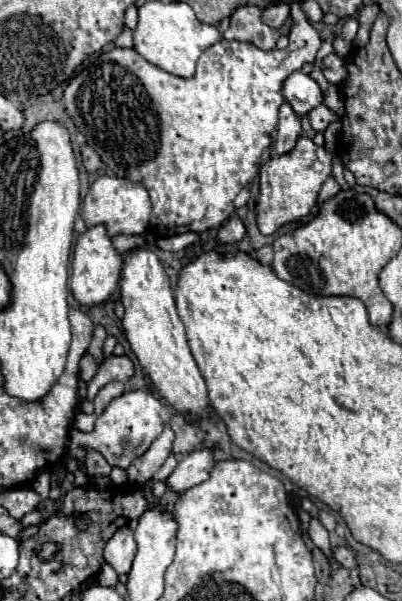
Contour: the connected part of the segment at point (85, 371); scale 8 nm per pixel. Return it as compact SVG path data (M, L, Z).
M86 353L86 355L82 357L82 361L80 361L80 379L82 379L84 383L90 383L92 377L96 375L96 371L98 371L98 363L94 361L92 355Z

